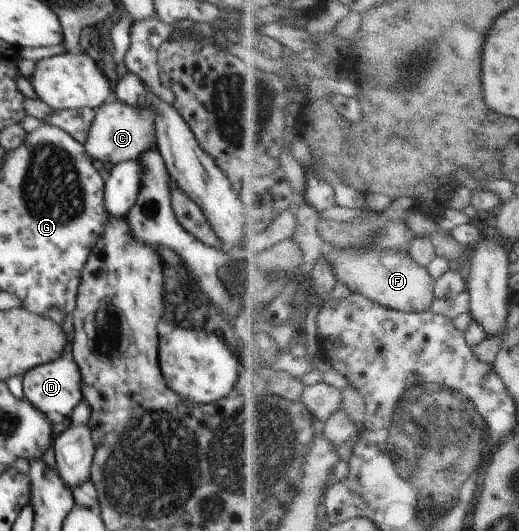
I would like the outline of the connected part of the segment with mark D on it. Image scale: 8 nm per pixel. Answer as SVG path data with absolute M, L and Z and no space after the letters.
M63 355L55 361L29 369L22 376L22 386L20 394L23 394L24 399L50 417L69 418L82 400L80 369L71 356Z

